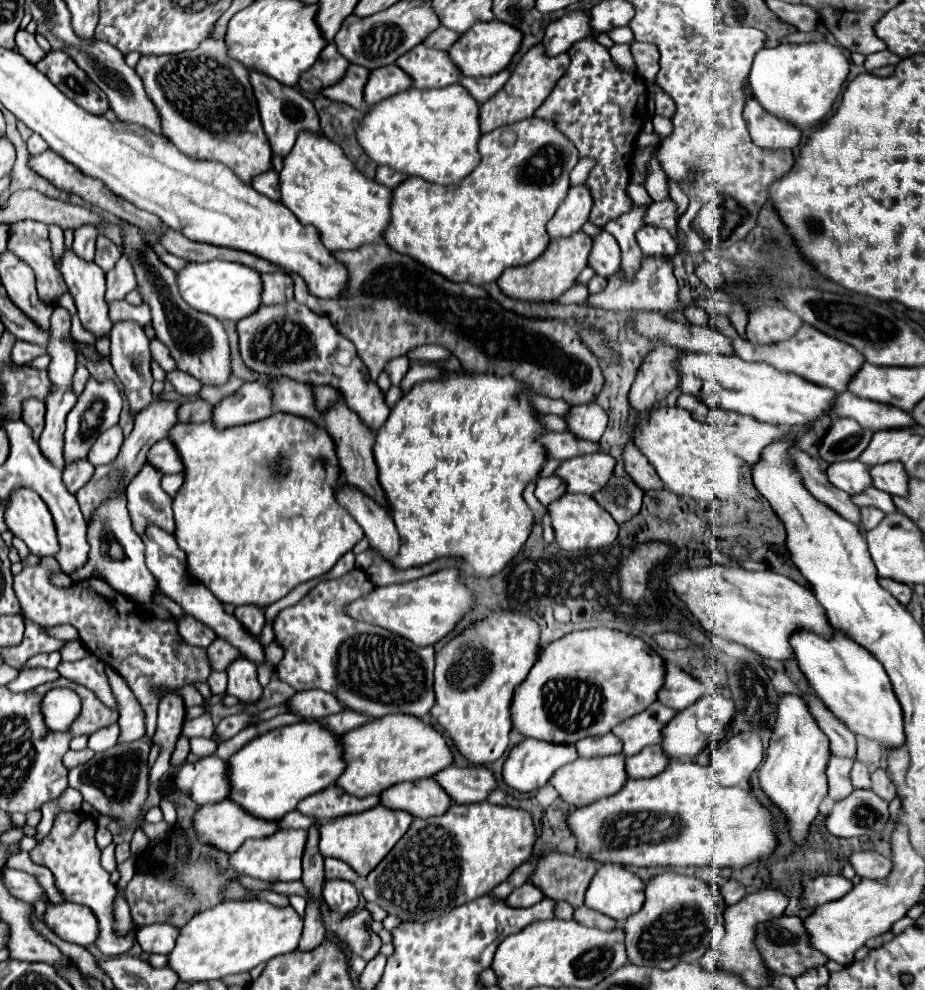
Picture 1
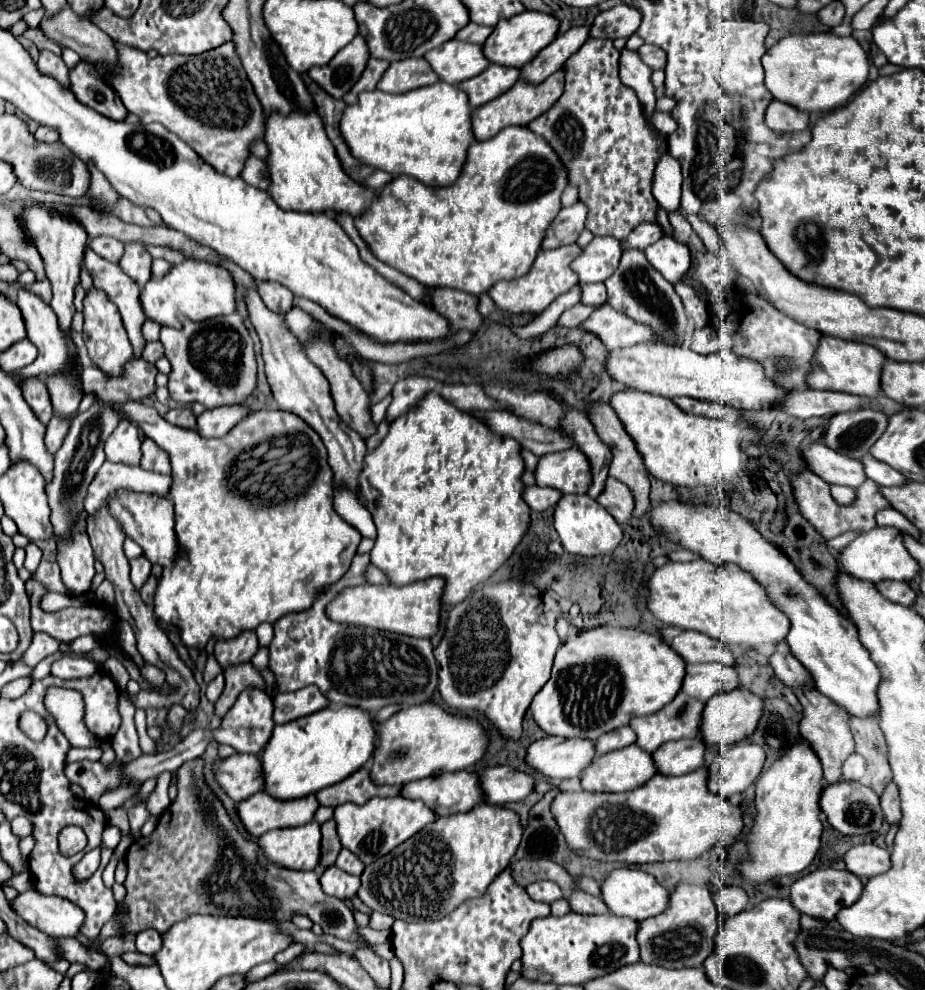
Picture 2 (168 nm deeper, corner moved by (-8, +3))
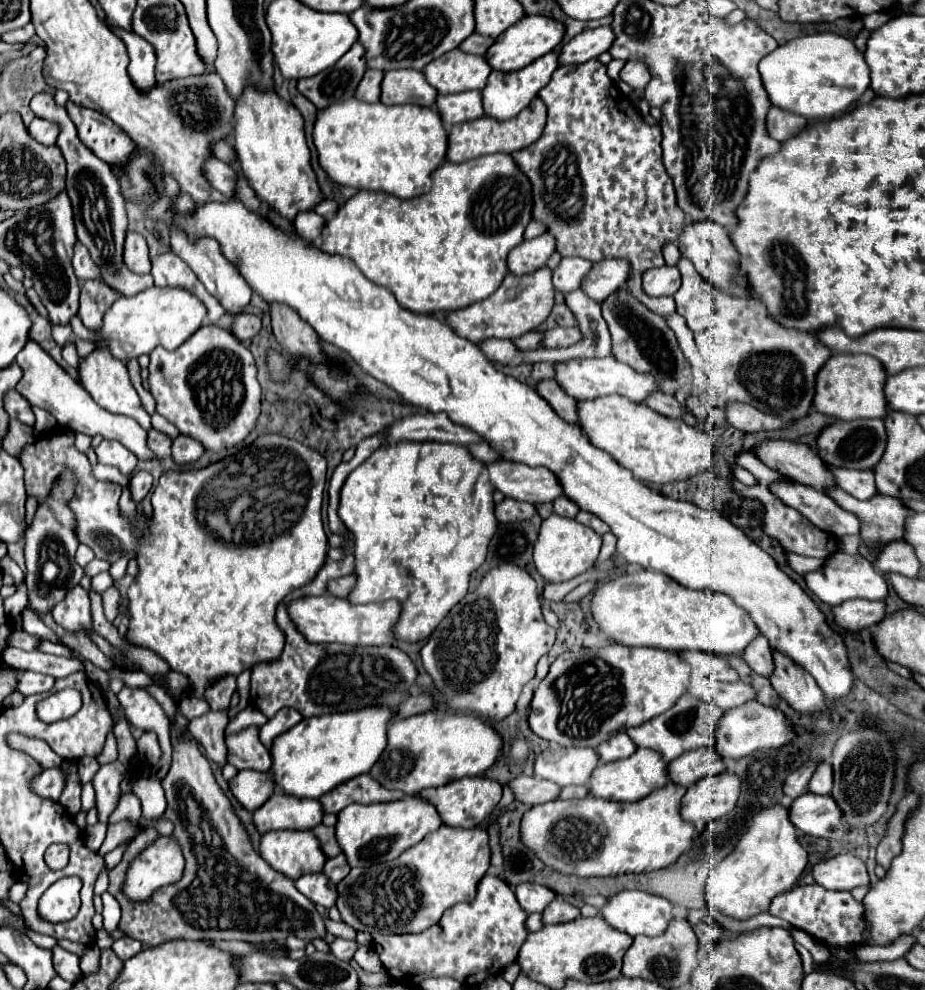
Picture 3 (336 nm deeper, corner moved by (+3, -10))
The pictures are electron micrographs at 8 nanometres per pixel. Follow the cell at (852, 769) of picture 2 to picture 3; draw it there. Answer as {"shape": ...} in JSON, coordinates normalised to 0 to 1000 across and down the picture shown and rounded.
{"shape":[[[890,769],[883,773],[877,789],[875,789],[875,799],[883,801],[883,803],[894,803],[901,795],[901,777],[898,771]]]}

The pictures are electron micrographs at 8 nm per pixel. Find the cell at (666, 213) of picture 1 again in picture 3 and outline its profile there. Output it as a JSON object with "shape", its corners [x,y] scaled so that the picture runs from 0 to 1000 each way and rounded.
{"shape":[[[674,262],[648,264],[632,278],[632,284],[628,286],[628,294],[637,302],[650,306],[654,300],[658,300],[658,296],[667,294],[671,286],[678,284],[678,276],[680,276],[680,268]]]}

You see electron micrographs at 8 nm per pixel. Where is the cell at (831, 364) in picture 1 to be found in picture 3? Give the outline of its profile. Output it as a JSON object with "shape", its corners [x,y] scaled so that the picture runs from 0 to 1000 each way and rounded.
{"shape":[[[903,357],[883,379],[883,397],[879,409],[885,417],[922,425],[922,423],[955,423],[961,415],[955,391],[957,391],[959,375],[946,361],[939,359],[920,359],[920,357]]]}

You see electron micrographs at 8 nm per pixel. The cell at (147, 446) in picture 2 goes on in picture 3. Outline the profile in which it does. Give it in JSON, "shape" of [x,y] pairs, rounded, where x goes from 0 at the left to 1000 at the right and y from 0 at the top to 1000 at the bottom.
{"shape":[[[150,476],[150,478],[146,478],[146,482],[139,486],[142,502],[144,502],[146,508],[152,508],[152,504],[161,498],[163,488],[165,488],[165,484],[163,484],[163,480],[161,480],[159,476]]]}

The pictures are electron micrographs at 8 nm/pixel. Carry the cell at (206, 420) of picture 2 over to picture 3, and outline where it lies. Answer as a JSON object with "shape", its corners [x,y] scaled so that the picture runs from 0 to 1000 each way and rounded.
{"shape":[[[194,439],[191,443],[187,443],[187,449],[185,449],[185,462],[191,470],[198,470],[198,468],[209,468],[213,466],[217,460],[219,460],[219,449],[209,445],[206,441],[200,441],[200,439]]]}

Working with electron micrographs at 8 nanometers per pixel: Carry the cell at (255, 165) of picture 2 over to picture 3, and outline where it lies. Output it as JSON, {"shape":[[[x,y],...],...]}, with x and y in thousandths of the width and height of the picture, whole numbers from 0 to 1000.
{"shape":[[[224,159],[219,171],[222,171],[222,179],[226,179],[226,185],[230,185],[230,191],[235,191],[235,193],[243,195],[248,201],[252,201],[254,185],[256,185],[254,173],[245,165],[241,165],[232,159]]]}

